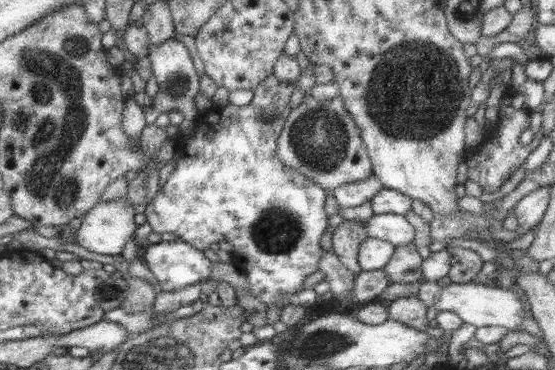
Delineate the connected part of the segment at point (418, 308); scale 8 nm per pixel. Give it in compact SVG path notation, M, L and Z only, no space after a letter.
M397 297L385 303L388 318L403 325L424 331L428 326L425 318L426 305L417 297Z

